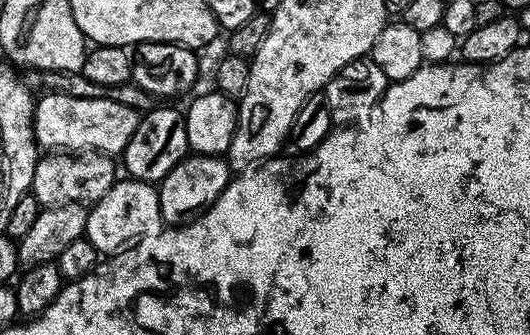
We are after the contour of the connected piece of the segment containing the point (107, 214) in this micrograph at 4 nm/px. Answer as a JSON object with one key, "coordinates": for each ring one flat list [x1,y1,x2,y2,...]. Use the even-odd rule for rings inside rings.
{"coordinates":[[118,178,104,198,89,205,84,236,96,246,98,253,117,254,137,240,162,231,163,227,157,187,148,180]]}

